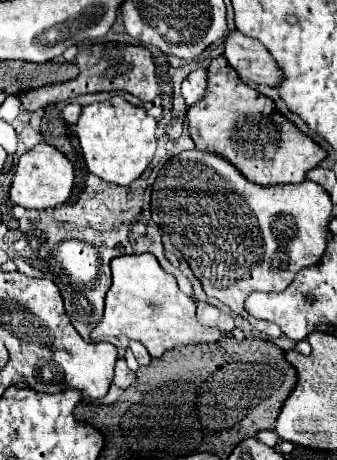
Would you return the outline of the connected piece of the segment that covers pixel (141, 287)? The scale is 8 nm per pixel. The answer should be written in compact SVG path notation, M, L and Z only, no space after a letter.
M136 254L118 256L110 264L112 286L106 294L106 312L100 324L92 330L92 340L108 336L126 336L146 346L152 358L160 358L166 350L186 344L218 344L220 330L204 328L196 320L196 306L190 296L180 292L176 278L158 266L156 256Z

